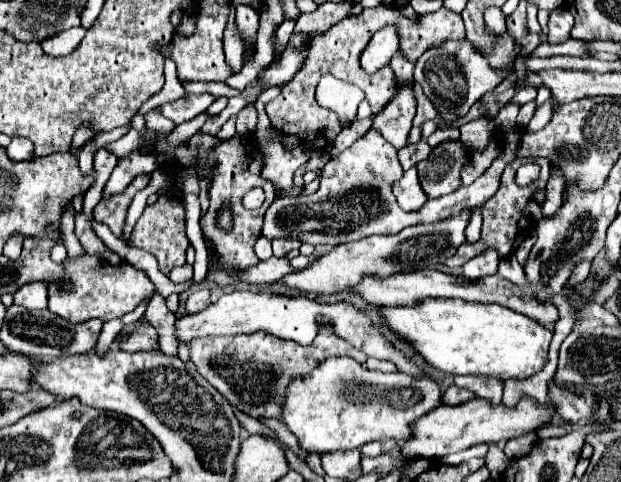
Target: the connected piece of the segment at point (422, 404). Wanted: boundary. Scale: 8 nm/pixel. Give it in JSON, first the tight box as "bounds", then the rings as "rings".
{"bounds":[278,358,440,454],"rings":[[[326,358],[304,376],[294,376],[286,388],[278,420],[296,436],[298,446],[312,454],[352,450],[372,440],[394,438],[402,442],[410,422],[438,408],[440,386],[430,378],[414,378],[404,372],[384,374],[368,370],[354,358]]]}

